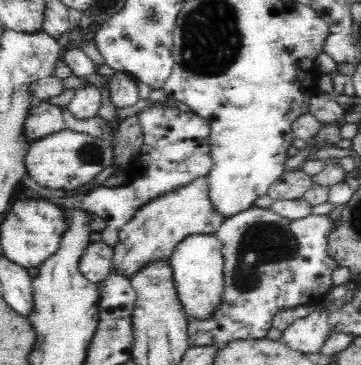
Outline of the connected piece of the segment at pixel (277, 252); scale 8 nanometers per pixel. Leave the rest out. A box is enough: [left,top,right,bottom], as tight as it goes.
[188,206,338,347]

